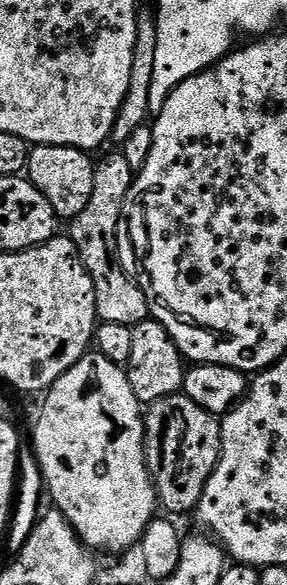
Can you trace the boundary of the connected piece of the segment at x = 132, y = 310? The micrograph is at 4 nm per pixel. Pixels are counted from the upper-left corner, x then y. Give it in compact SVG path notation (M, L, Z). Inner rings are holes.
M86 210L79 217L71 220L70 238L72 244L78 249L84 268L88 270L94 281L97 320L100 323L136 327L143 319L149 318L148 296L122 269L120 256L116 250L117 220L115 218L112 220L108 215L92 214L91 210Z

